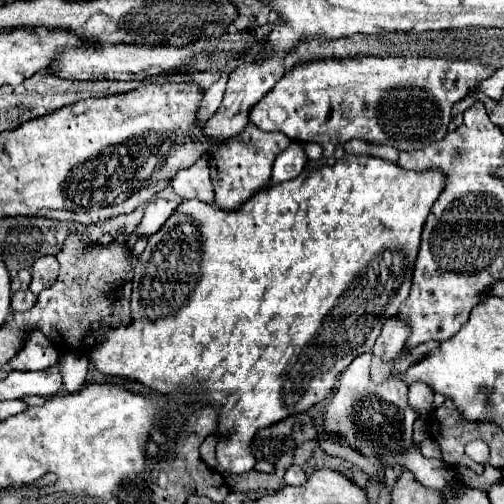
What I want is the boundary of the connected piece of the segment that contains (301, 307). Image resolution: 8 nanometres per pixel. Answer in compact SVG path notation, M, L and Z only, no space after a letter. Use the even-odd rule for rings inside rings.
M344 154L344 158L334 164L324 164L318 168L304 168L298 178L272 184L256 192L238 210L220 210L214 204L200 200L184 200L166 224L148 238L146 250L134 262L132 280L132 322L122 328L114 328L104 334L100 348L92 350L92 360L96 368L106 376L124 376L146 384L154 392L178 394L184 402L206 402L220 406L218 430L222 438L218 440L218 472L220 474L242 474L254 468L256 460L250 454L250 440L258 428L284 420L286 416L308 410L310 406L324 400L336 386L336 376L360 354L370 352L378 332L388 316L394 316L400 304L408 298L414 262L420 250L420 236L424 222L430 214L432 204L438 200L446 188L446 176L440 168L428 168L426 172L410 172L396 162L388 162L376 156L356 156Z

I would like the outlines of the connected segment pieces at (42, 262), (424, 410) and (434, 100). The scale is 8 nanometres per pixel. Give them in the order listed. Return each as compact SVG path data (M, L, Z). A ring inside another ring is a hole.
M40 256L32 266L30 290L34 294L40 294L44 288L54 284L56 278L58 278L58 260L56 260L56 256Z
M422 382L410 384L410 388L408 388L408 404L410 404L410 408L414 408L418 412L420 418L426 418L434 410L432 398L434 398L434 394L430 392L430 388L426 384L422 384Z
M344 58L318 60L290 68L278 84L250 110L250 122L262 130L280 130L292 140L318 142L330 158L338 142L352 138L388 144L398 150L418 150L442 140L448 132L452 104L472 94L480 80L494 74L492 66L478 62L450 62L442 58Z

